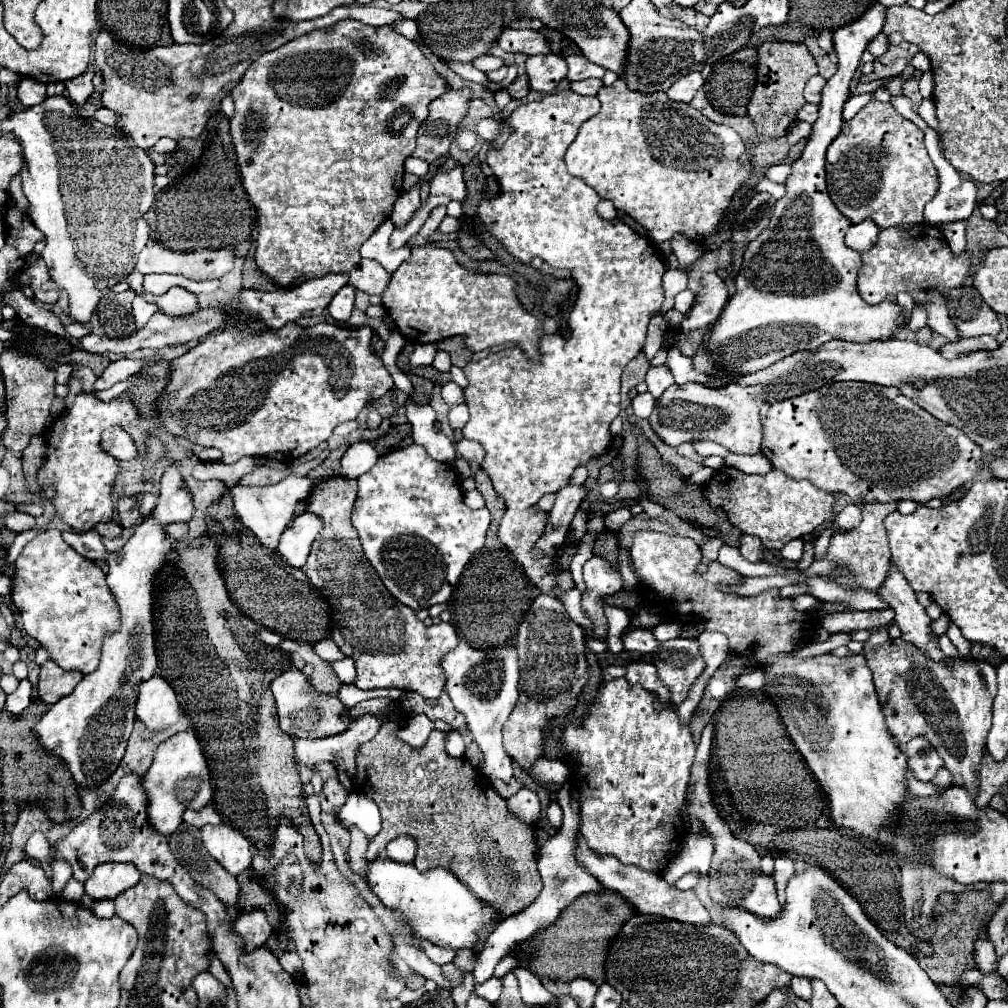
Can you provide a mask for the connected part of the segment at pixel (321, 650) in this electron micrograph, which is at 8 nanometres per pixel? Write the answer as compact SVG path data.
M332 639L320 641L318 645L314 645L314 651L316 651L322 659L326 659L326 661L342 661L342 659L346 657Z

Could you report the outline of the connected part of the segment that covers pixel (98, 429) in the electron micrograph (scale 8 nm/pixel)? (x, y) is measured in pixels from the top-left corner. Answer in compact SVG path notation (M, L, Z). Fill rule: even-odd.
M84 391L78 393L74 397L74 405L62 411L62 415L58 415L46 429L46 455L42 459L36 481L40 489L52 487L56 491L56 495L52 497L56 515L76 533L90 531L98 523L108 523L114 515L112 489L114 481L120 475L120 465L110 453L102 449L102 431L106 431L108 427L136 425L138 421L140 413L132 403L132 397L120 395L112 401L100 401L94 393Z

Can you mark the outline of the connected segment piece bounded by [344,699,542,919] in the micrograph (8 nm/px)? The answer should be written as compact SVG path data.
M372 699L364 701L352 709L348 709L344 715L350 717L350 721L356 721L362 715L374 715L382 719L382 727L376 733L376 737L370 743L364 743L356 751L356 779L352 779L352 791L360 793L364 797L370 797L378 807L382 815L382 829L380 833L370 841L368 845L368 859L374 861L374 857L380 857L386 849L386 845L400 837L408 835L416 841L418 853L416 853L416 867L420 871L426 871L430 867L446 867L450 869L460 881L466 881L478 897L486 897L486 901L494 901L494 905L502 905L502 917L504 919L512 913L522 911L528 907L542 889L542 879L536 869L536 853L538 847L534 845L534 827L522 823L520 819L508 817L506 811L506 799L502 799L496 789L492 787L488 777L478 775L474 767L466 759L454 759L446 753L446 735L450 731L434 729L422 749L414 749L408 743L404 743L396 733L402 729L408 715L404 713L402 705L392 699Z

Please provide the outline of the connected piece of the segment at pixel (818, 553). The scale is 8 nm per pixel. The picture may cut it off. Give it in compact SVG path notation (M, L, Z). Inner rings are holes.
M824 530L822 534L817 538L815 542L815 552L814 558L822 559L826 553L826 549L828 548L830 537L832 536L832 530Z

